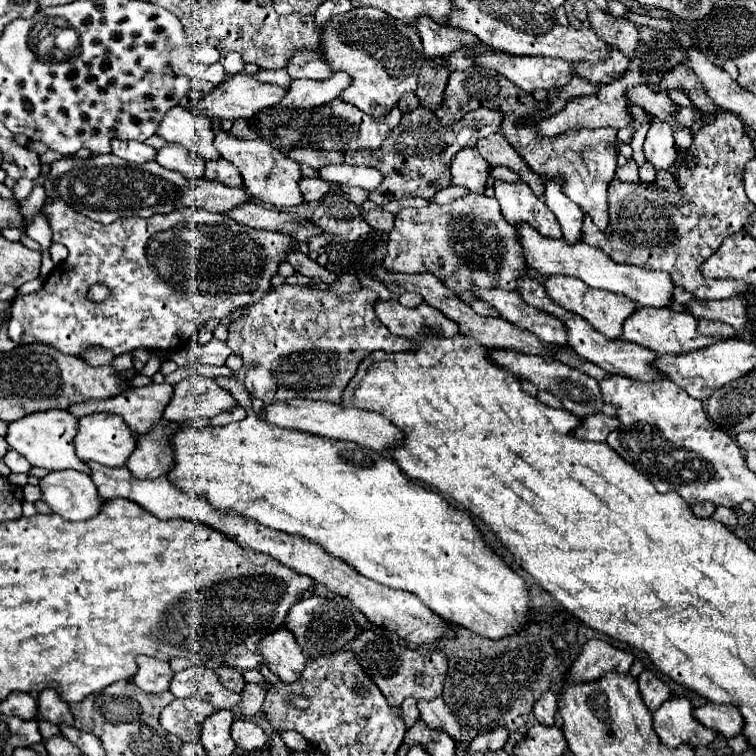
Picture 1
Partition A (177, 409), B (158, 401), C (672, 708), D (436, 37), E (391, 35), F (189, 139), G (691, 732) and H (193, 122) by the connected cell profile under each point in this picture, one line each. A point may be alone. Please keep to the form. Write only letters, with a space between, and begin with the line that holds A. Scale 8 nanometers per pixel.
A
B
C G
D
E
F H

